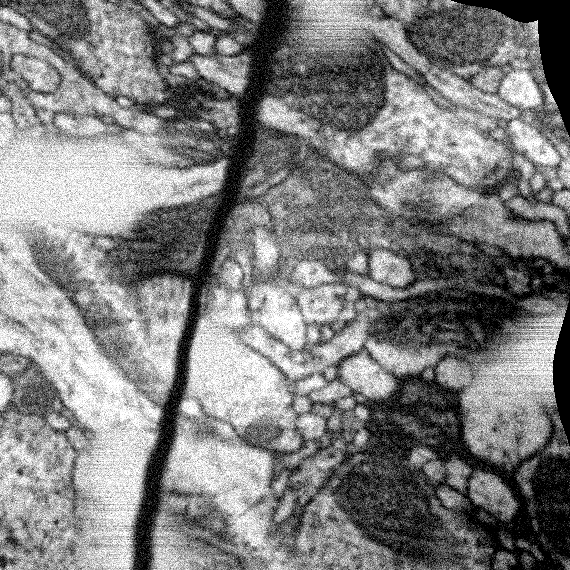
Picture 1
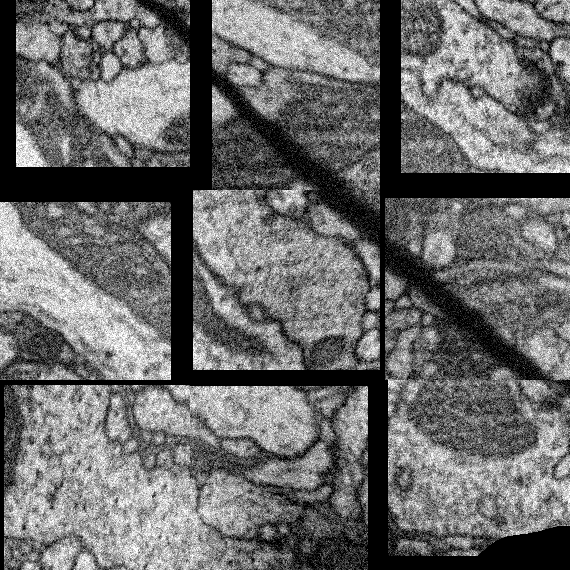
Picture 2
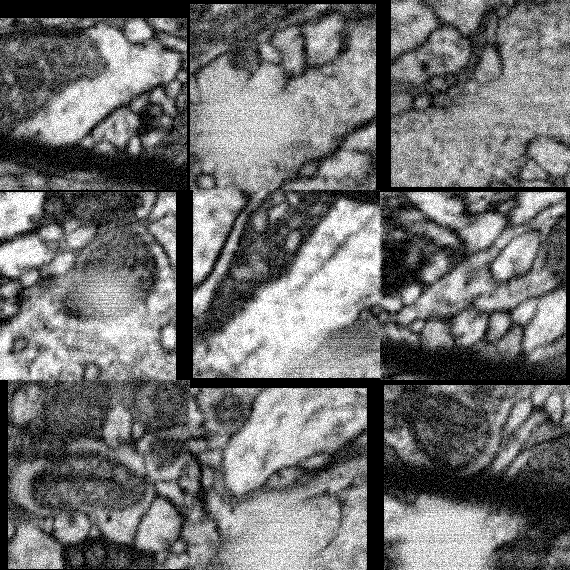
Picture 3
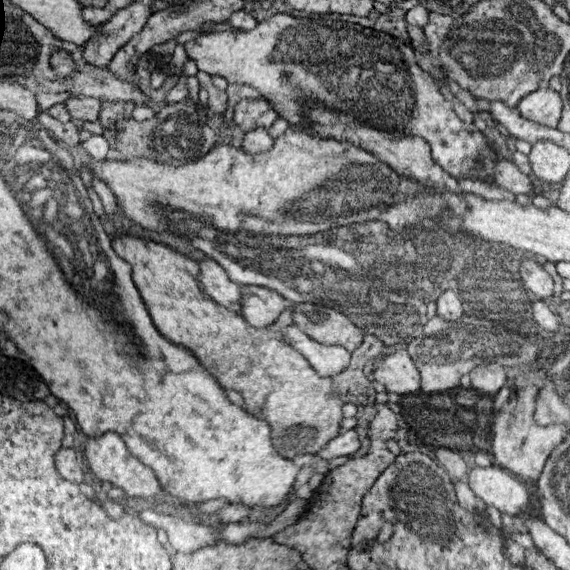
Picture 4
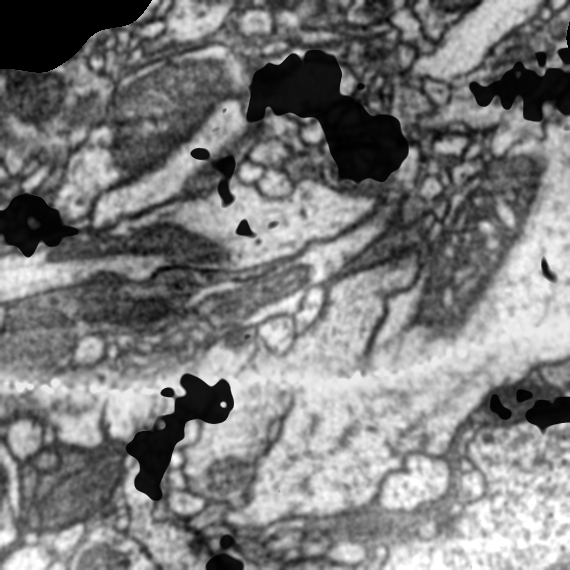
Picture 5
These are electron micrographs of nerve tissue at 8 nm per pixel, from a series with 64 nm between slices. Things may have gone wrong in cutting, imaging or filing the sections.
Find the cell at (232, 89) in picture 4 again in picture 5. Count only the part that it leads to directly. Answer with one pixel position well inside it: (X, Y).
(218, 149)

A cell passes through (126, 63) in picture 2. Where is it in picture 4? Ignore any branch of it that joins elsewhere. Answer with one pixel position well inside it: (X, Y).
(111, 112)

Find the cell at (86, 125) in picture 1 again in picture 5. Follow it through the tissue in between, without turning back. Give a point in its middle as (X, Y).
(446, 145)

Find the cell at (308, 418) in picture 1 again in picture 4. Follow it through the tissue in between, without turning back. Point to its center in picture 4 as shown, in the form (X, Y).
(346, 445)

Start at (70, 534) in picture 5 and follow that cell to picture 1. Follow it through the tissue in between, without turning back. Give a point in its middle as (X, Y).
(435, 471)

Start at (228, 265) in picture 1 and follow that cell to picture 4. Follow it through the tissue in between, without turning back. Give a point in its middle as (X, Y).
(261, 303)

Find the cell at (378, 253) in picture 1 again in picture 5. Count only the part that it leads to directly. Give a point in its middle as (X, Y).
(88, 350)

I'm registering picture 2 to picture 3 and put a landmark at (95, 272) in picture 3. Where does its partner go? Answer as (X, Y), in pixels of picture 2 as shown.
(494, 403)

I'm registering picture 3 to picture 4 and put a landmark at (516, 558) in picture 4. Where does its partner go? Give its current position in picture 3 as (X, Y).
(7, 314)

